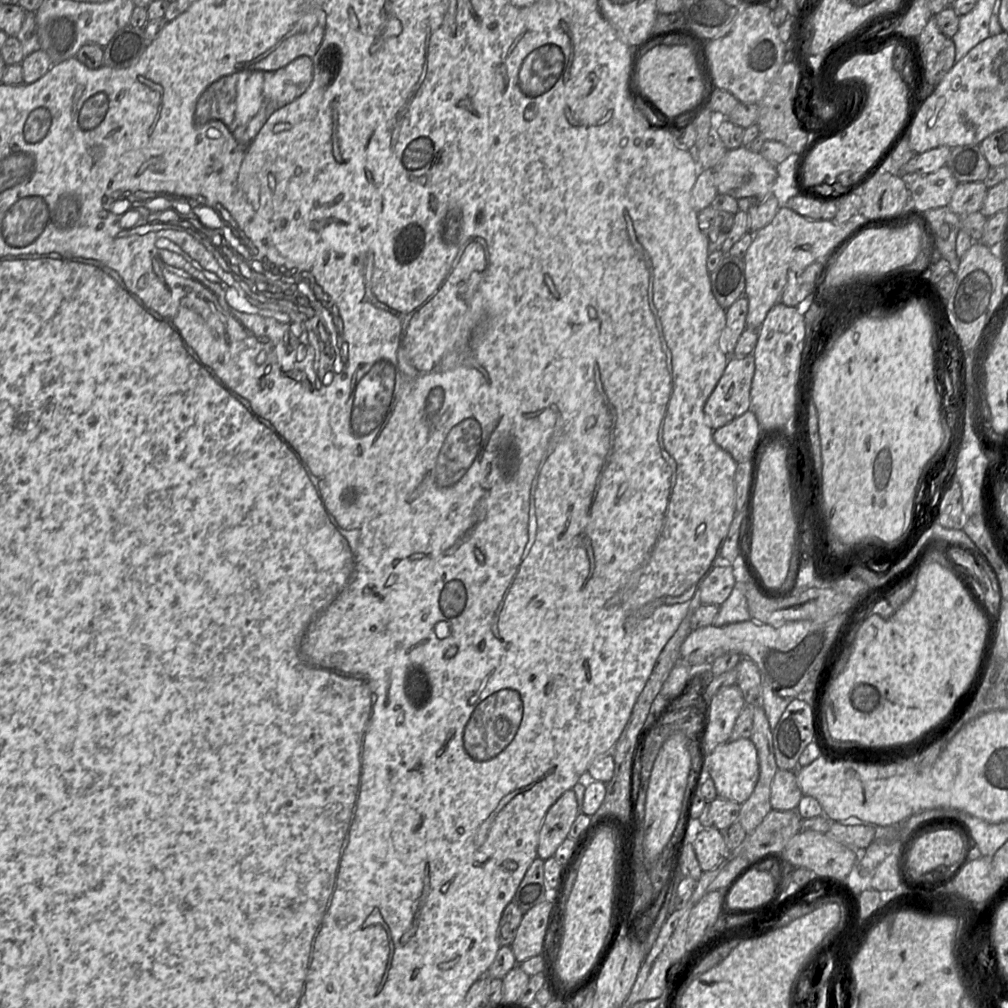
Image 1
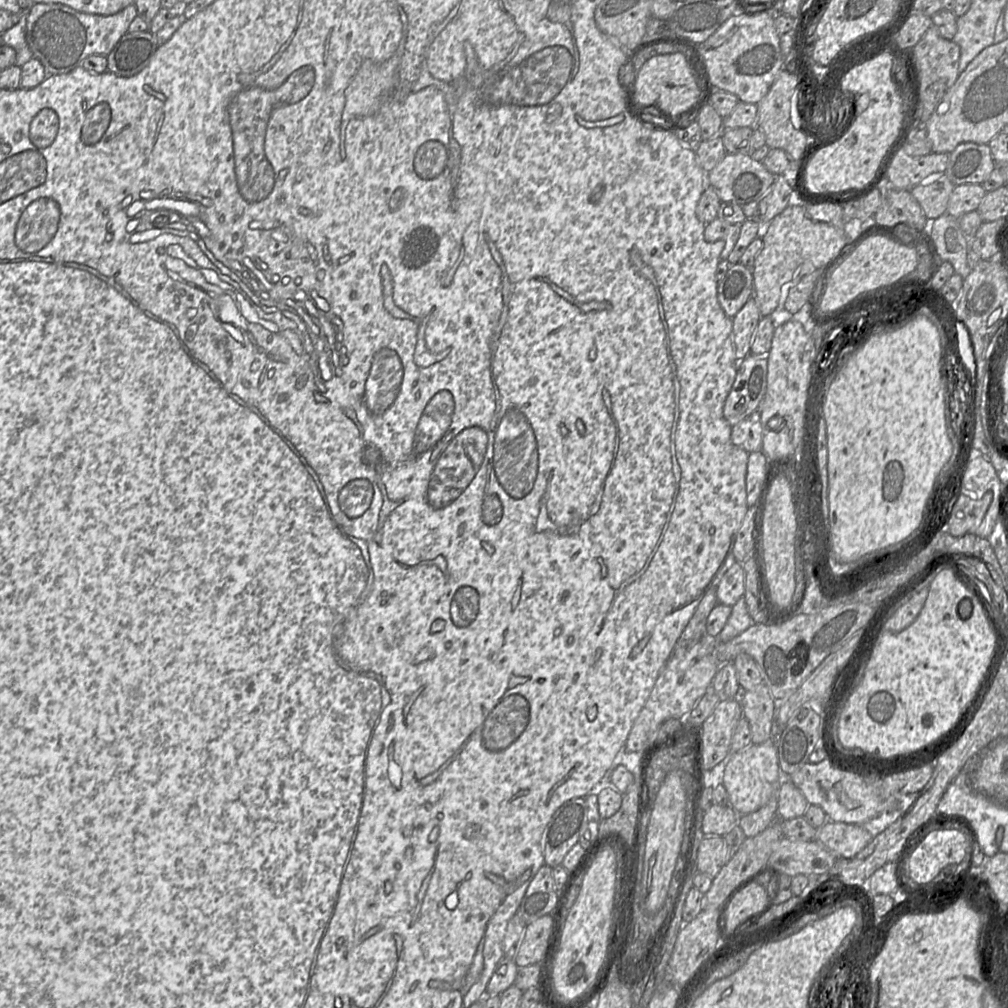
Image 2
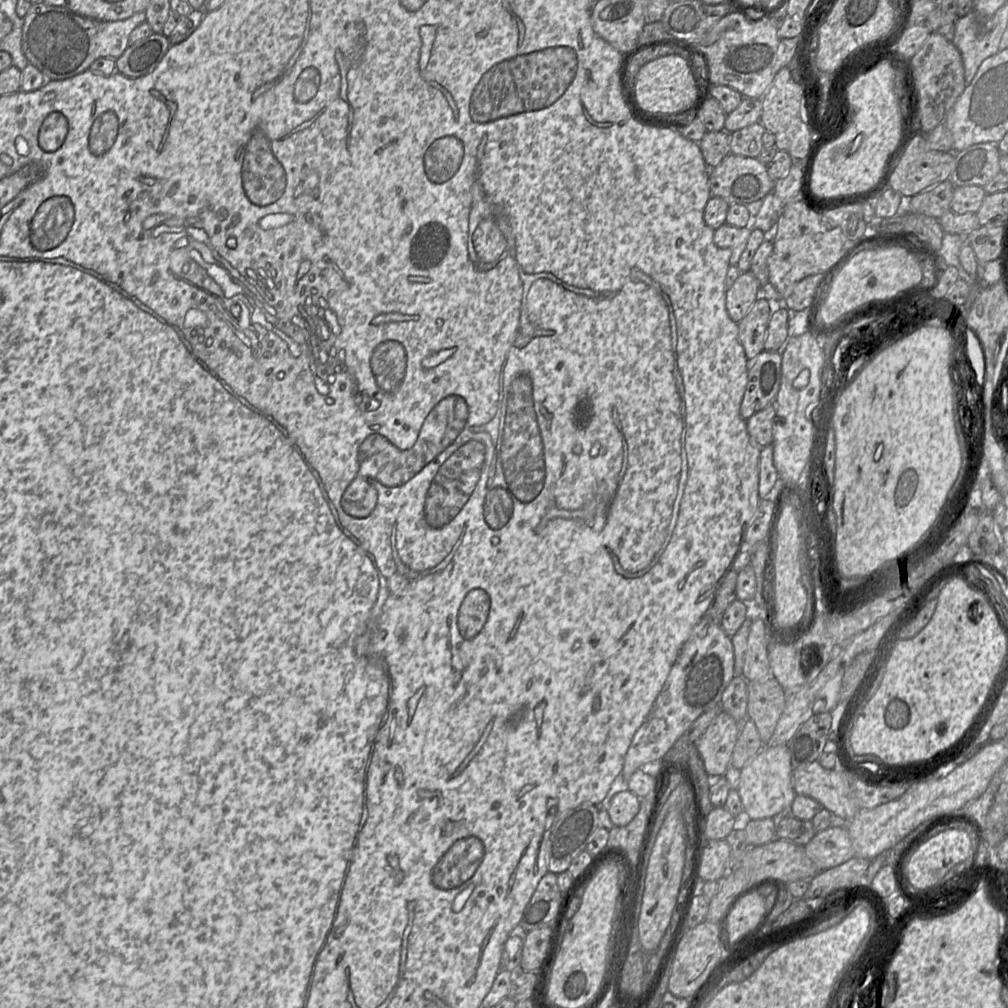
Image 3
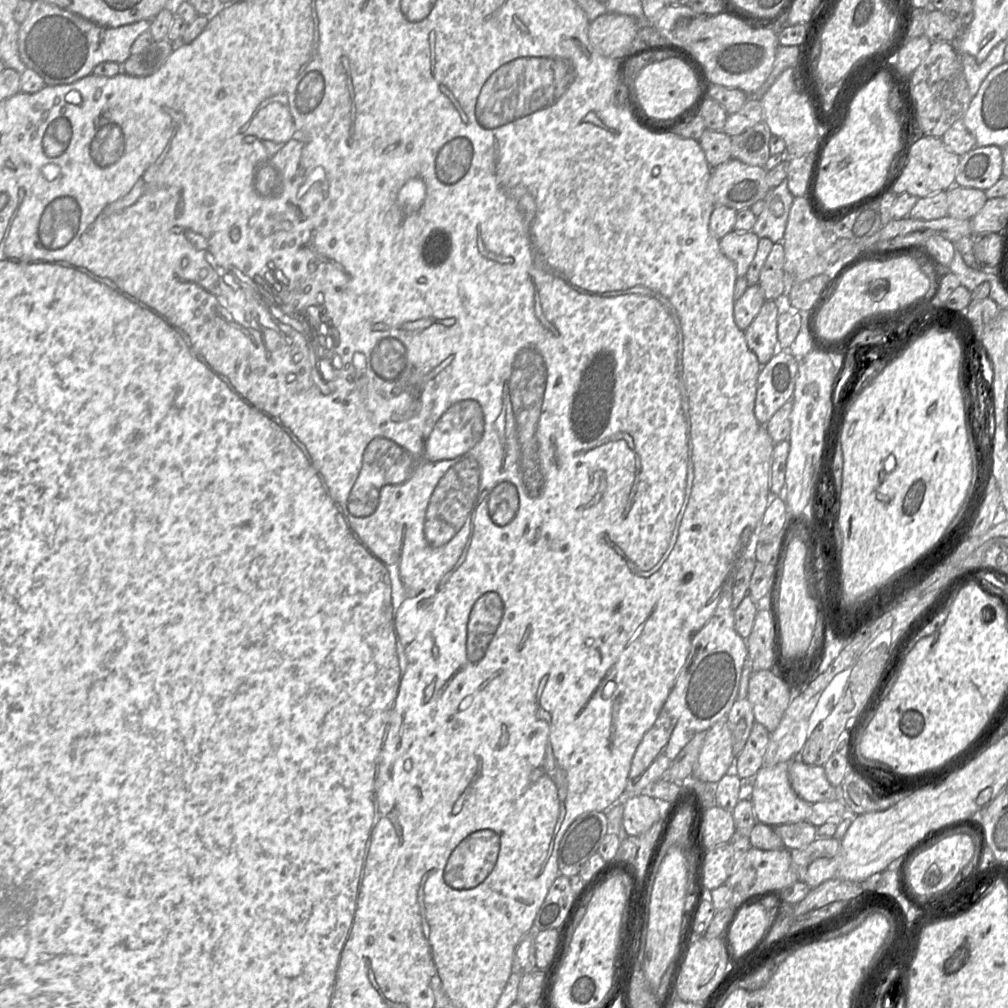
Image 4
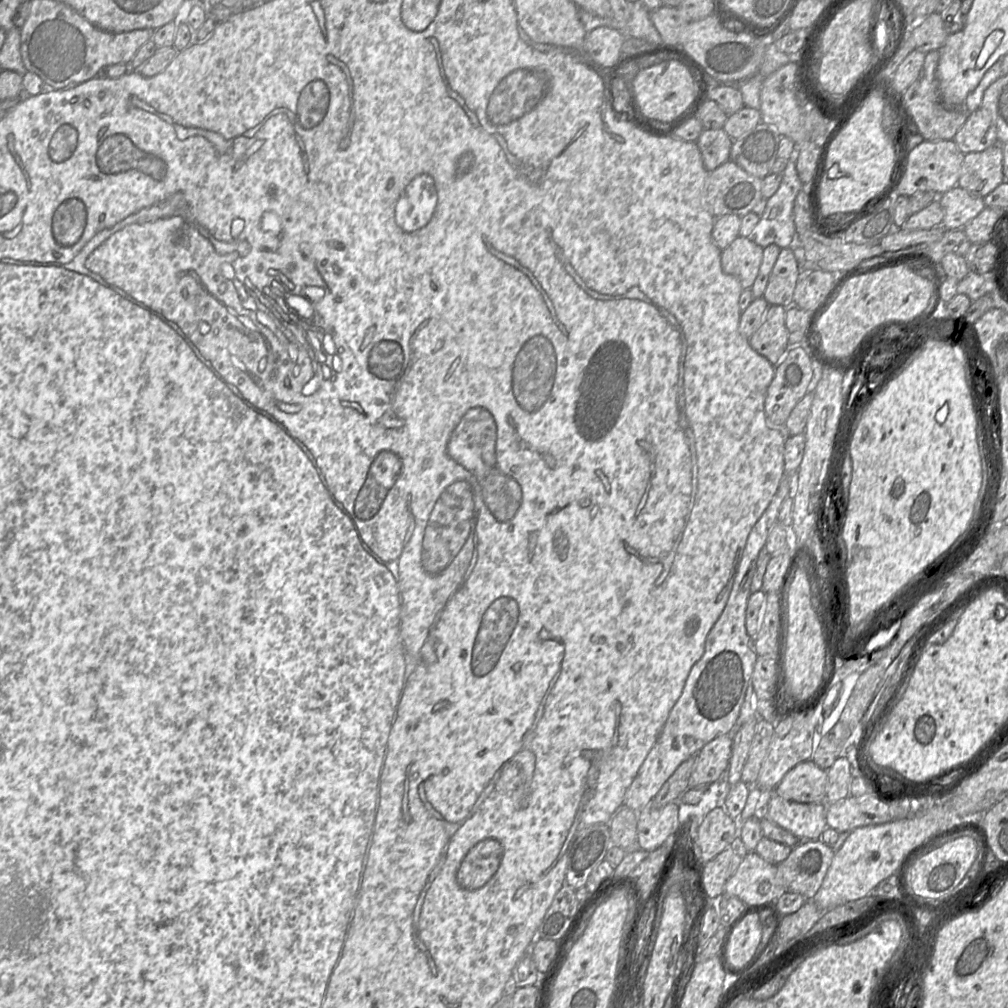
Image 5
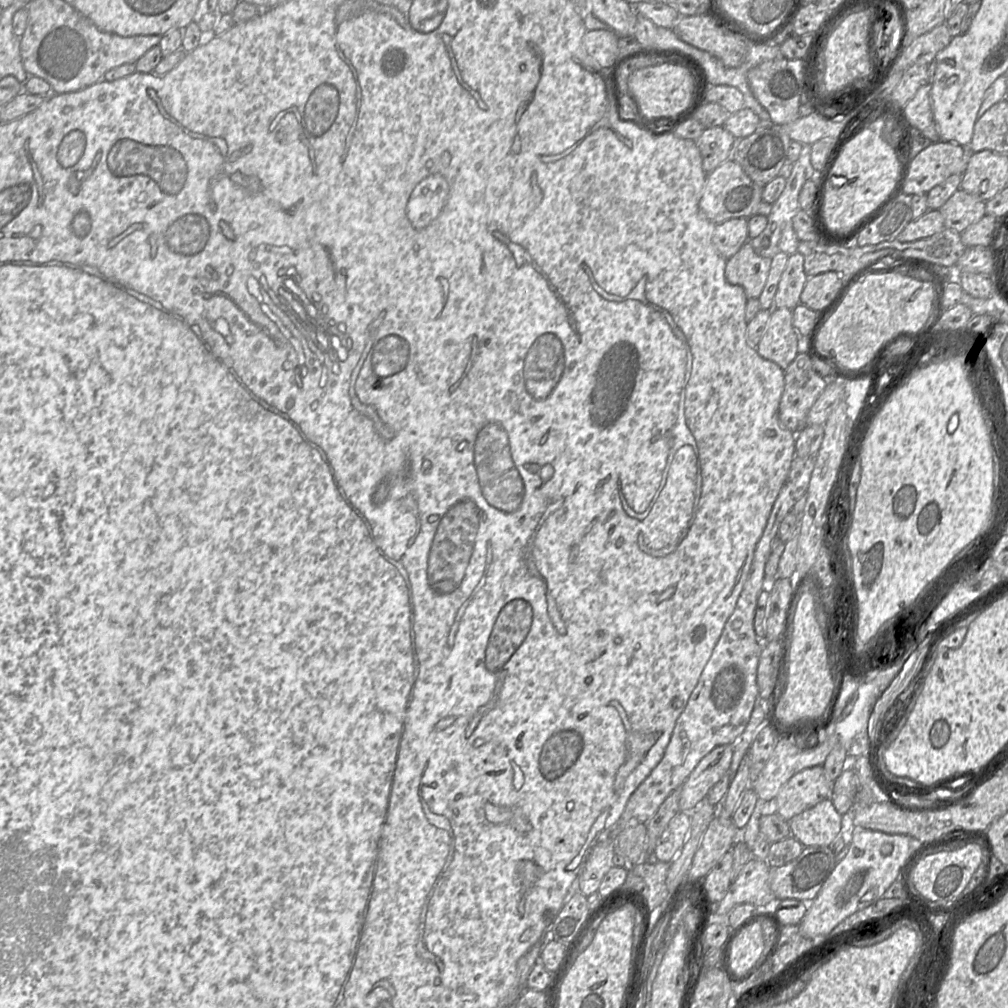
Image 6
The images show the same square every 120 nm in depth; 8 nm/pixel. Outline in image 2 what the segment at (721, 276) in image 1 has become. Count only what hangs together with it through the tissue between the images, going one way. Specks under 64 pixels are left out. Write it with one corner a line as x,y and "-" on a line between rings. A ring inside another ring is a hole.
735,263
717,283
718,302
730,318
733,318
753,296
753,274
750,268

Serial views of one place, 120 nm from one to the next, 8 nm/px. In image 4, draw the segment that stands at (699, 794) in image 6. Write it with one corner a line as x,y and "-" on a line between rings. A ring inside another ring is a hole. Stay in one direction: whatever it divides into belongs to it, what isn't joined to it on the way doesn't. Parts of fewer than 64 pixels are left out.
719,720
706,731
692,778
717,783
725,774
737,774
737,769
728,723

